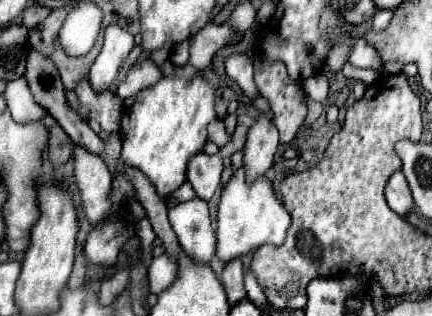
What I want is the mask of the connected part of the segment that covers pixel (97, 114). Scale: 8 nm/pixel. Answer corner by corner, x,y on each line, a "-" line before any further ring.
84,82
78,84
76,88
78,100
86,106
90,106
90,118
98,120
104,132
114,132
120,128
120,118
122,118
122,104
116,100
114,94
106,92
102,96
96,96
94,92
84,90

